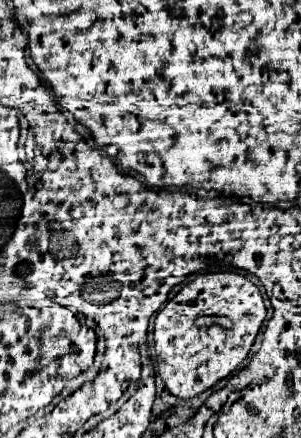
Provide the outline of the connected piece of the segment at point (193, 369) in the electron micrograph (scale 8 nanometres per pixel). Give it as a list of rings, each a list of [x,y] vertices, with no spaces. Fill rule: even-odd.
[[[238,272],[198,274],[192,282],[188,282],[172,300],[164,304],[164,308],[158,312],[154,320],[158,372],[170,394],[188,400],[212,388],[222,378],[230,376],[248,356],[256,340],[256,334],[262,328],[264,318],[266,318],[266,306],[260,290],[246,276]]]

